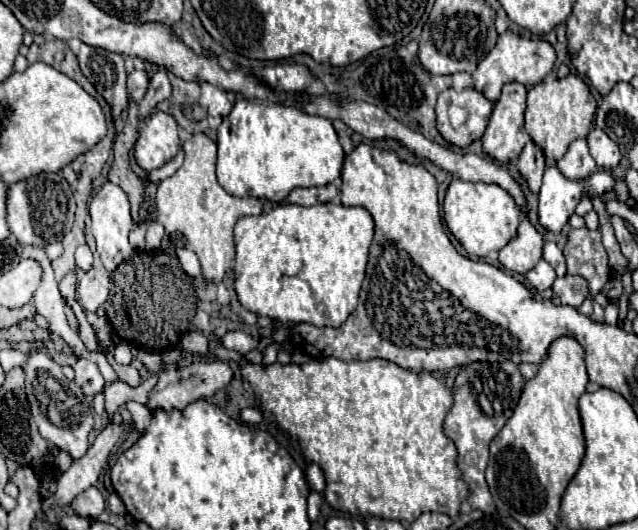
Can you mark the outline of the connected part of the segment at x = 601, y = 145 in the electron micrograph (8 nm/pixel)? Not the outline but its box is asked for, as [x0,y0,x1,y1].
[587,128,621,170]

